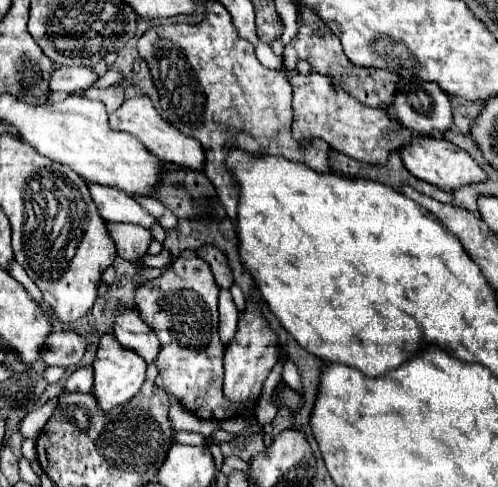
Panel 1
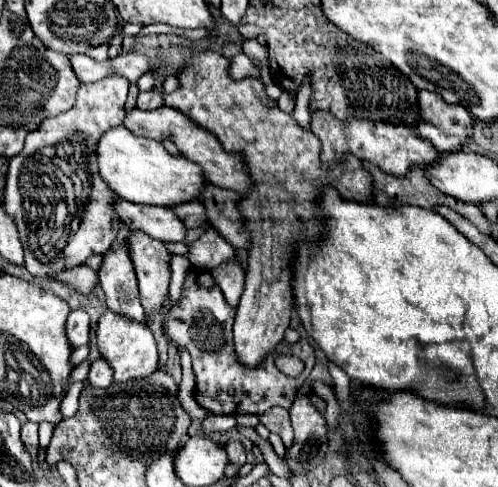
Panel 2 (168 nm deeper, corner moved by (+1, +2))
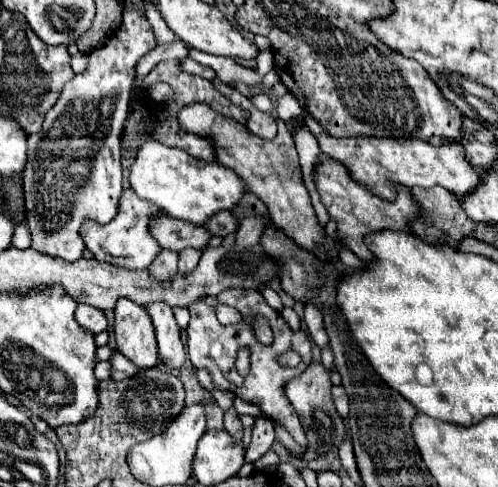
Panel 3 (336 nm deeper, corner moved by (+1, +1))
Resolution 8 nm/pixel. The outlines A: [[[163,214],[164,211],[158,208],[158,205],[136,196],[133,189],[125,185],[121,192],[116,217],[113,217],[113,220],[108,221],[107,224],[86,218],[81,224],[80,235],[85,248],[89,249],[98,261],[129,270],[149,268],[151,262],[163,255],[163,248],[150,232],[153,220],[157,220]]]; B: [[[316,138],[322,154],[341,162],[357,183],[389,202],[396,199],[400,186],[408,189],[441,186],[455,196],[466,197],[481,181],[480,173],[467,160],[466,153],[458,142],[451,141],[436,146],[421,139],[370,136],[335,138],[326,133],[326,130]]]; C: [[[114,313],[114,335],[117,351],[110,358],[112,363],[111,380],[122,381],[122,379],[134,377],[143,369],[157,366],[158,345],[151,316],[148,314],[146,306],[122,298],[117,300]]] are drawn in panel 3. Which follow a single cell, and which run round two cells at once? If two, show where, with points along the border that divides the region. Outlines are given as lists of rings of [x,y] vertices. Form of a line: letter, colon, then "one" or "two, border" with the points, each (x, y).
A: one
B: one
C: two, border (116, 351), (124, 354), (141, 369)

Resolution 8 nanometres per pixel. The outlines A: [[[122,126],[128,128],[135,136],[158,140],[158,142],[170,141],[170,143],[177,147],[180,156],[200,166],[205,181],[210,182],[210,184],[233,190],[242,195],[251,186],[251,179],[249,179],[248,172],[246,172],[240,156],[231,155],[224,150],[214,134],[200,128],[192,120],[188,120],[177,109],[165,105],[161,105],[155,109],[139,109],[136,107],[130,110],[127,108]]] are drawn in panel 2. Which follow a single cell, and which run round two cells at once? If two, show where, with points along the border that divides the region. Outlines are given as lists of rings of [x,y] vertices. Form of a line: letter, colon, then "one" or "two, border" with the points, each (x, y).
A: one

